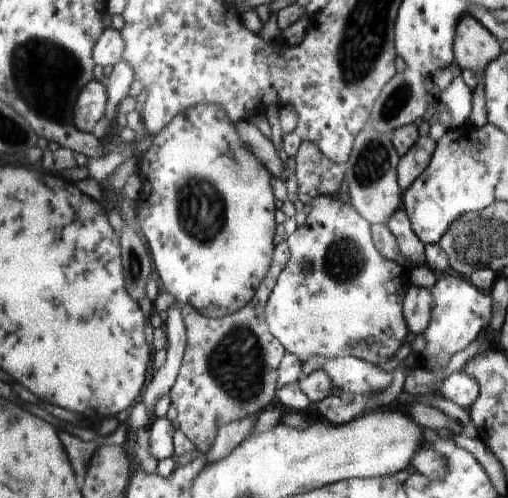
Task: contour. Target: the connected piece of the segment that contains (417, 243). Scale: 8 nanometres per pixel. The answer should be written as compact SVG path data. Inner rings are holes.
M400 208L392 218L388 228L392 230L392 234L398 238L400 248L404 252L404 256L410 258L408 268L416 268L416 266L426 266L426 244L418 238L418 234L414 232L412 220L408 216L408 212L404 208Z

